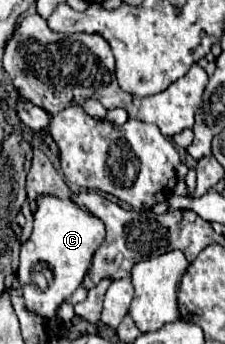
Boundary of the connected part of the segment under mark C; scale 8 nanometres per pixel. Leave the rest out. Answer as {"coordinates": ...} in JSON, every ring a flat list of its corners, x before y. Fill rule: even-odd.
{"coordinates":[[49,195,39,197,39,209,33,219,33,233,19,251,19,269,17,269,17,279,23,289,27,311,41,315,45,319,53,319,61,303,67,301,73,295,73,291,83,283,83,277,91,267,93,253,101,245,103,237,105,237,103,223,97,221,97,217,87,215,73,201,63,201],[37,263,47,265,53,273,53,281,47,283,45,289,41,289,33,279,33,269]]}

